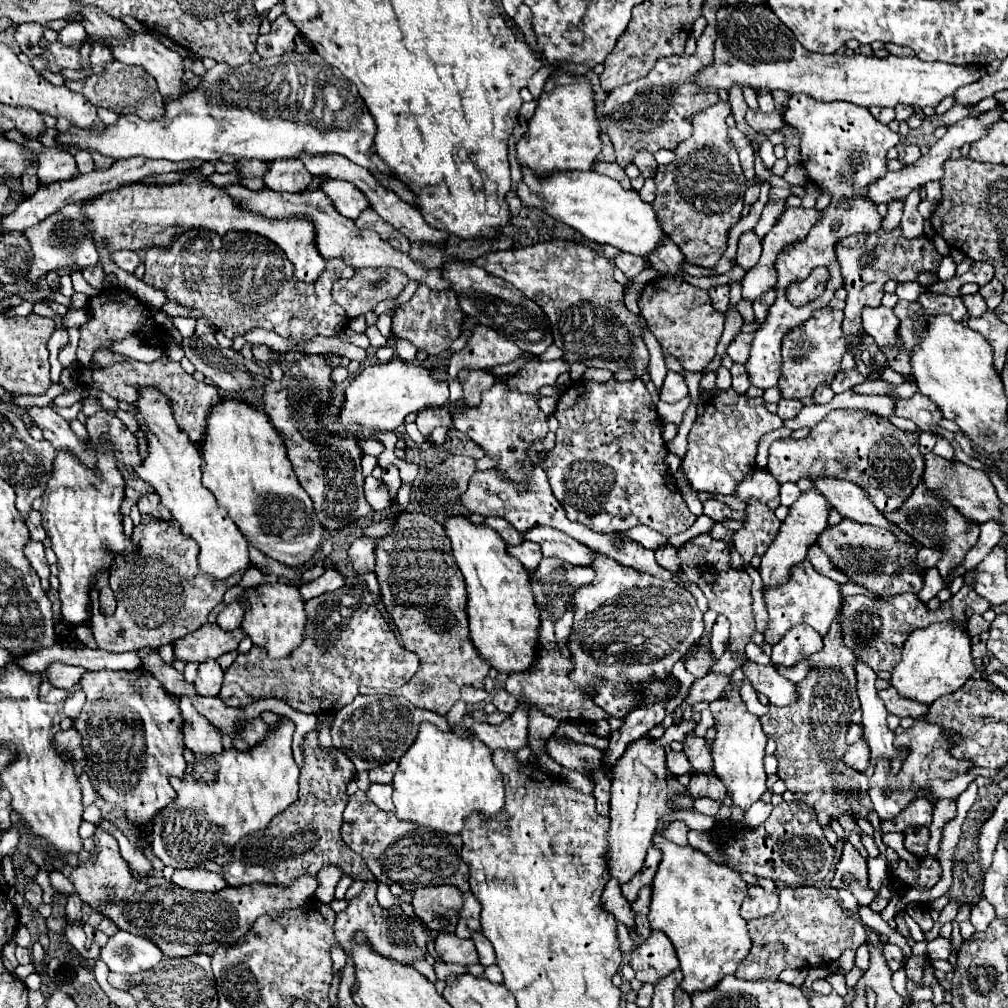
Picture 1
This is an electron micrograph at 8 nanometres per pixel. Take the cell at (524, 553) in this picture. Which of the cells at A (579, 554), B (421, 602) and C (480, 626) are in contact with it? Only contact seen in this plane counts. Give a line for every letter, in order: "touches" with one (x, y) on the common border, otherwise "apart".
A: touches (537, 543)
B: apart
C: touches (517, 559)

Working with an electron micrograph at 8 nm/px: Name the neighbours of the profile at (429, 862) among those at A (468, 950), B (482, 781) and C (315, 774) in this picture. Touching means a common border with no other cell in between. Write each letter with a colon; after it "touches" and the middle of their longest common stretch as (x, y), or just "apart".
A: apart
B: touches (424, 826)
C: touches (349, 846)

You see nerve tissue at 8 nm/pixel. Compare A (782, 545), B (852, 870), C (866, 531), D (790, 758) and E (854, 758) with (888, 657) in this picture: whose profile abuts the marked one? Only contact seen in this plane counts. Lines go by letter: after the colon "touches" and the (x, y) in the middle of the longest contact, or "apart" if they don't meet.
A: apart
B: apart
C: touches (901, 593)
D: touches (844, 638)
E: apart

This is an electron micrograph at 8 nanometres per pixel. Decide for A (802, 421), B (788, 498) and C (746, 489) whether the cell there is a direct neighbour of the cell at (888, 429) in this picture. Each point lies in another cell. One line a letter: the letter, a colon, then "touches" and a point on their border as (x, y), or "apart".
A: touches (821, 420)
B: touches (788, 481)
C: touches (773, 476)

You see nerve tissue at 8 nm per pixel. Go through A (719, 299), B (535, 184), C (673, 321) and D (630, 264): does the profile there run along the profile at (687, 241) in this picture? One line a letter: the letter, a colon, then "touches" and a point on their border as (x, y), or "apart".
A: apart
B: touches (657, 219)
C: apart
D: apart

